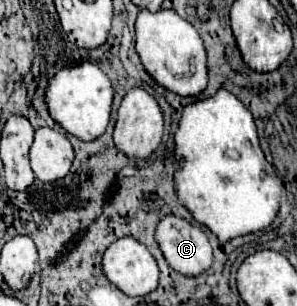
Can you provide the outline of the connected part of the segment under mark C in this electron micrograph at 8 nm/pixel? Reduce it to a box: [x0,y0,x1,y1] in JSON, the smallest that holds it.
[155,214,213,276]

